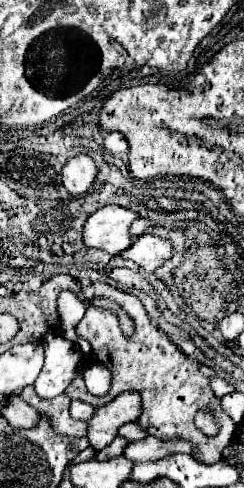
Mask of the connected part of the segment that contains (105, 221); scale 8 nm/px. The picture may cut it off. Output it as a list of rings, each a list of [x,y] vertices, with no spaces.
[[[107,205],[97,209],[87,221],[83,229],[83,241],[89,249],[101,249],[105,253],[117,255],[121,249],[127,249],[133,241],[129,235],[129,225],[137,219],[137,215],[119,205]]]

